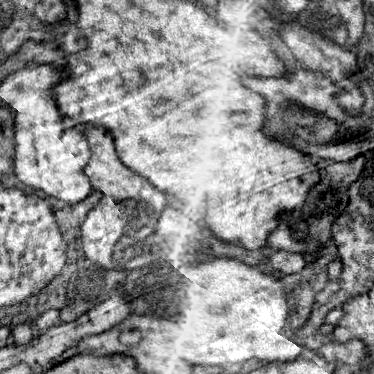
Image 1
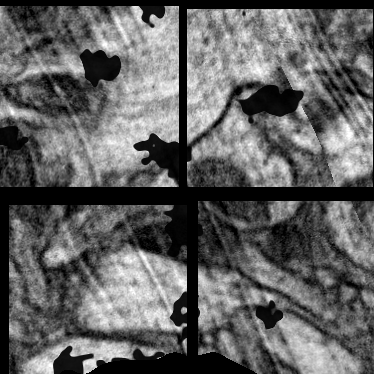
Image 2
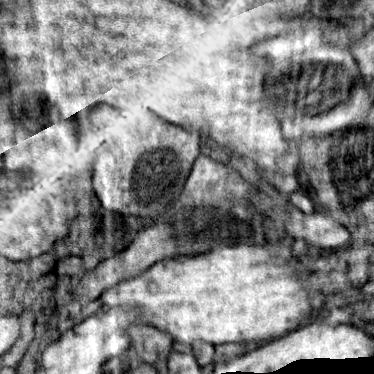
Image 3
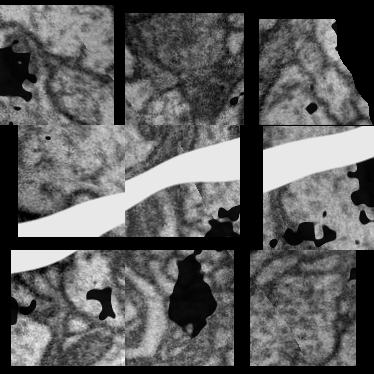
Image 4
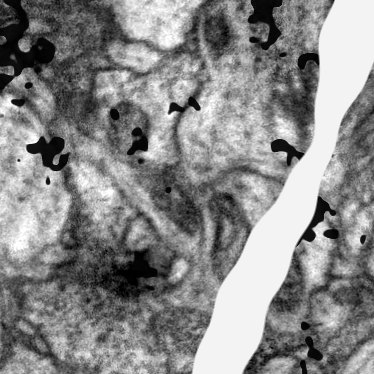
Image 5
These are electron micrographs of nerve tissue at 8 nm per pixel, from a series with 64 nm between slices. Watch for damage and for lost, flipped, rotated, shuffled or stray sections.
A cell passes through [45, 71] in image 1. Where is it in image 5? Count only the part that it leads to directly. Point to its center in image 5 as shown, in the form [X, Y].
[157, 6]

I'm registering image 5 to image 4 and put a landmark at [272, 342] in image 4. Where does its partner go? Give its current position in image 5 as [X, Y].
[105, 367]

